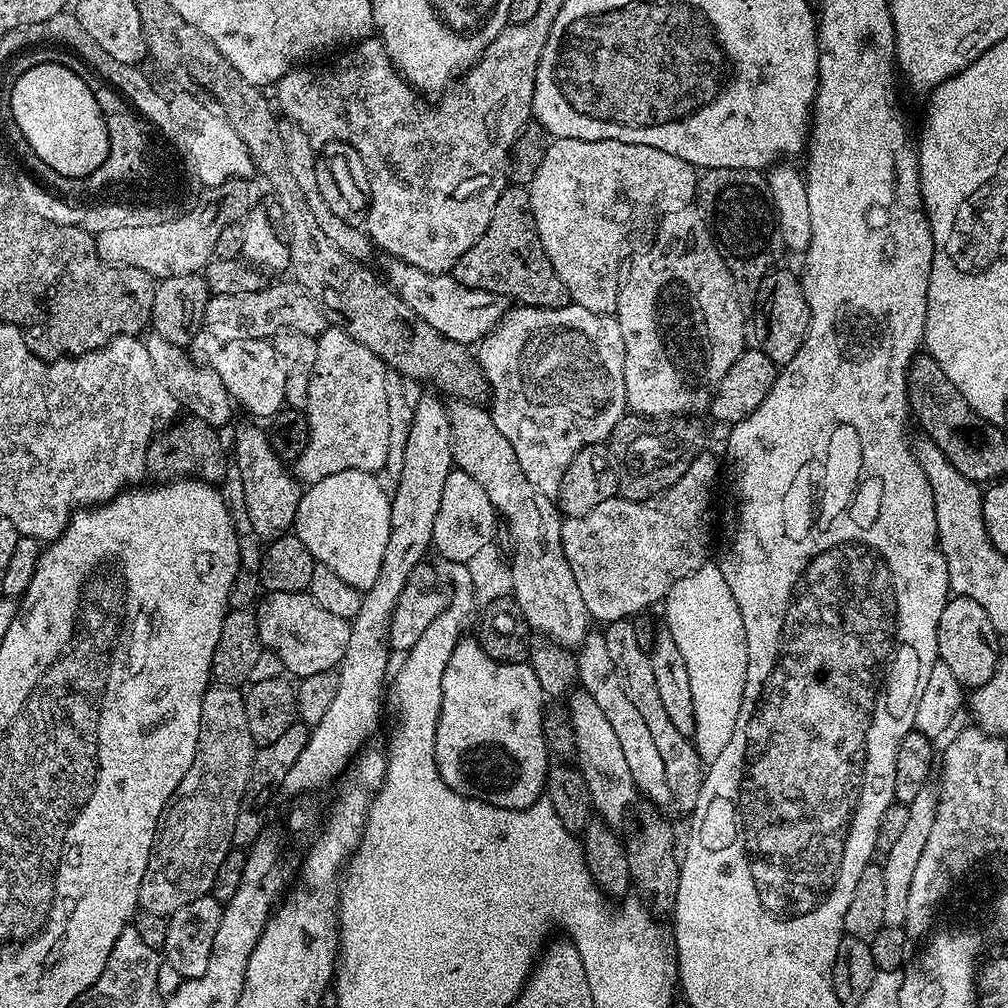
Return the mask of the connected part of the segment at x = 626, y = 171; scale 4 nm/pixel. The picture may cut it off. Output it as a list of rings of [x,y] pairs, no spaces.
[[[565,136],[553,139],[542,158],[542,166],[538,166],[538,174],[534,174],[532,183],[528,188],[528,197],[530,198],[530,206],[532,207],[534,222],[538,230],[538,238],[554,266],[558,278],[562,278],[572,303],[582,306],[586,310],[594,310],[594,314],[602,314],[603,316],[613,315],[616,311],[616,303],[618,302],[618,294],[620,293],[622,283],[620,259],[624,256],[624,243],[628,240],[628,227],[631,226],[632,219],[636,216],[636,211],[639,208],[646,207],[647,204],[654,203],[663,192],[676,192],[677,198],[680,199],[677,201],[680,202],[695,201],[697,179],[697,169],[693,168],[691,164],[687,164],[685,160],[678,158],[674,154],[666,154],[666,150],[658,150],[654,146],[627,144],[621,140],[579,140],[578,138],[566,138]]]

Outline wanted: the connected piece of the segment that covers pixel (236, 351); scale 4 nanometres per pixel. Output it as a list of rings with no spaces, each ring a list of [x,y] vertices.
[[[233,335],[209,354],[207,363],[216,371],[233,401],[252,415],[249,417],[271,418],[285,407],[286,374],[282,374],[282,366],[278,362],[278,354],[274,354],[271,339]]]

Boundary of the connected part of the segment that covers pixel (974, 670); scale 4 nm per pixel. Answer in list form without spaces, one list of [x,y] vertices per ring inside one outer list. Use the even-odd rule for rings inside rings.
[[[953,595],[946,602],[946,610],[942,610],[942,618],[938,618],[938,657],[939,663],[950,666],[954,678],[965,689],[981,688],[994,674],[996,664],[1000,661],[1002,649],[998,641],[998,633],[990,626],[990,618],[986,618],[986,610],[974,602],[974,598]]]

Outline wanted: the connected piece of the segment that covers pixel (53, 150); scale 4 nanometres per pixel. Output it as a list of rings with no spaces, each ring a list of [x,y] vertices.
[[[39,64],[26,70],[26,74],[22,74],[18,82],[14,82],[10,111],[12,111],[10,119],[21,131],[21,138],[27,151],[37,155],[58,174],[68,176],[70,179],[84,179],[94,170],[98,170],[102,162],[106,162],[108,122],[105,112],[95,100],[94,94],[90,92],[90,87],[72,70],[65,73],[63,66],[58,64]]]

